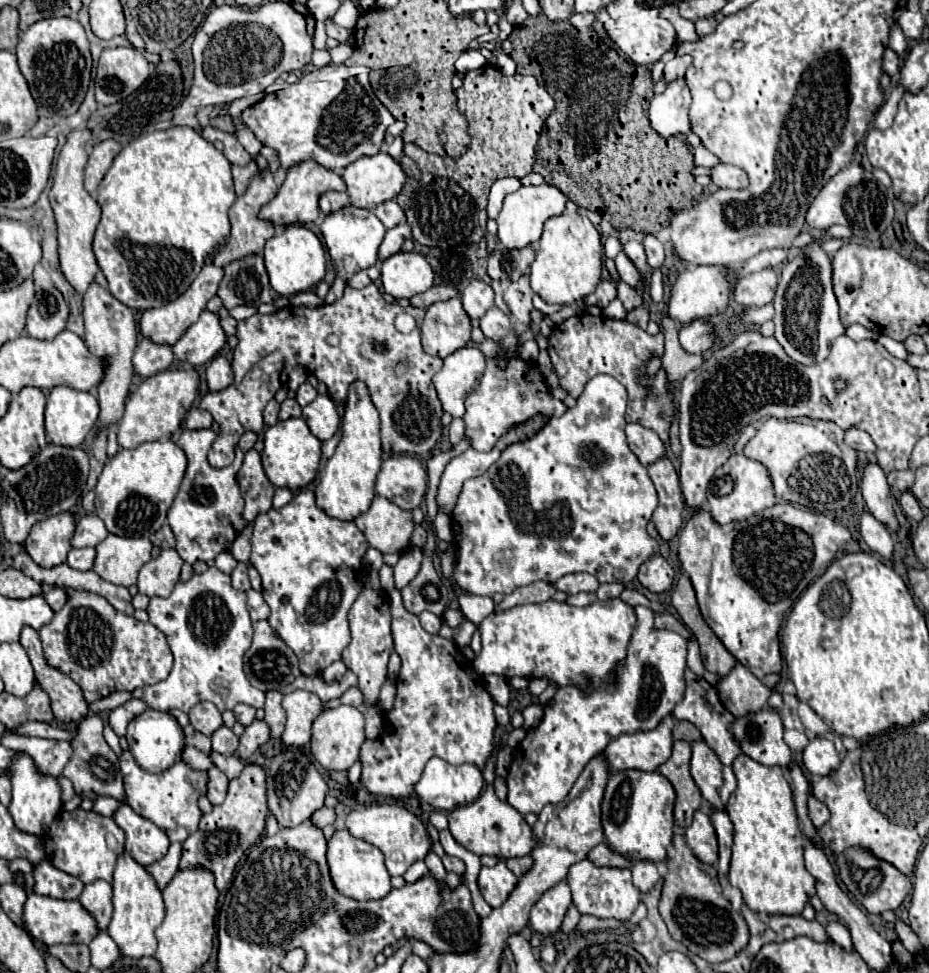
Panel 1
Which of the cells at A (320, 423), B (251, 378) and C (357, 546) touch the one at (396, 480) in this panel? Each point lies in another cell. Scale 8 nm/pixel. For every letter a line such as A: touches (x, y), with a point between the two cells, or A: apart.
A: apart
B: touches (405, 453)
C: apart

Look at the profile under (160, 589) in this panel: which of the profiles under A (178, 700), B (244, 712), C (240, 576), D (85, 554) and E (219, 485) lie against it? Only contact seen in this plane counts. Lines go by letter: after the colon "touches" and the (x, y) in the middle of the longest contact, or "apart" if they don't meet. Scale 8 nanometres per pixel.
A: touches (168, 595)
B: apart
C: apart
D: apart
E: touches (179, 555)

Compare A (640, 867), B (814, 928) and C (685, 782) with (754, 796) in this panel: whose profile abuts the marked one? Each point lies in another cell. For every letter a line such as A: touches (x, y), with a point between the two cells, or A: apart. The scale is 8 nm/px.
A: apart
B: touches (783, 914)
C: apart

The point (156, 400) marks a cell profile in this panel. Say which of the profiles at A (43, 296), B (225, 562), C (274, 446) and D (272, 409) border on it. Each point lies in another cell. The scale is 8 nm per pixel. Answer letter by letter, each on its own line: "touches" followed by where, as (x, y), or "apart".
A: apart
B: apart
C: apart
D: apart

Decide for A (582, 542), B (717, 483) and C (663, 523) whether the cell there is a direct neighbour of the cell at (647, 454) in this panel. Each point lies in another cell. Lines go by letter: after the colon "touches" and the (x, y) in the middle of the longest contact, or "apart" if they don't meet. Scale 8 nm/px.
A: touches (631, 449)
B: apart
C: touches (657, 459)

